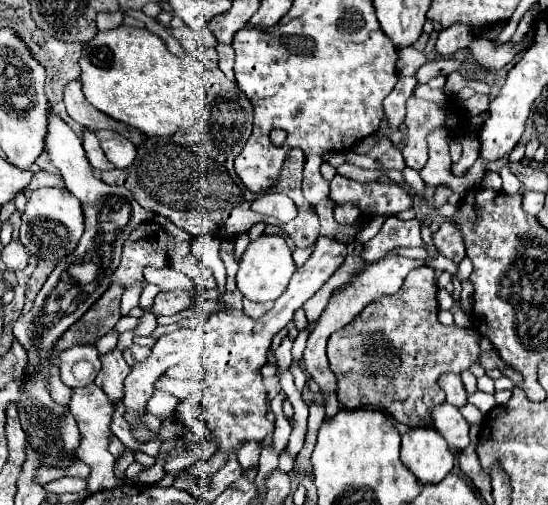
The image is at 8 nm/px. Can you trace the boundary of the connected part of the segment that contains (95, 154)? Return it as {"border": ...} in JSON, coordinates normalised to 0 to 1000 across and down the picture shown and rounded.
{"border":[[[153,259],[153,299],[157,299],[157,311],[161,311],[161,319],[168,323],[168,331],[175,335],[175,339],[197,339],[197,335],[204,335],[208,327],[193,315],[193,307],[190,307],[190,299],[182,295],[182,283],[179,283],[179,275],[175,275],[175,267],[168,263],[168,259]]]}

